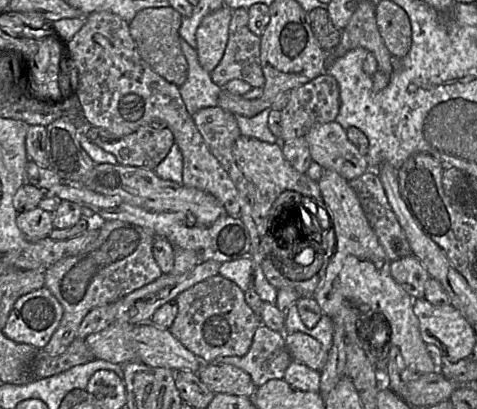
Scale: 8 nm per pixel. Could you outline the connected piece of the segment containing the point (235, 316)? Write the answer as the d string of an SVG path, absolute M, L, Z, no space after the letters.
M220 274L201 281L180 293L177 298L178 313L170 327L172 335L204 364L213 363L225 356L243 356L249 350L257 328L261 325L261 315L257 315L245 301L245 292L231 280Z

